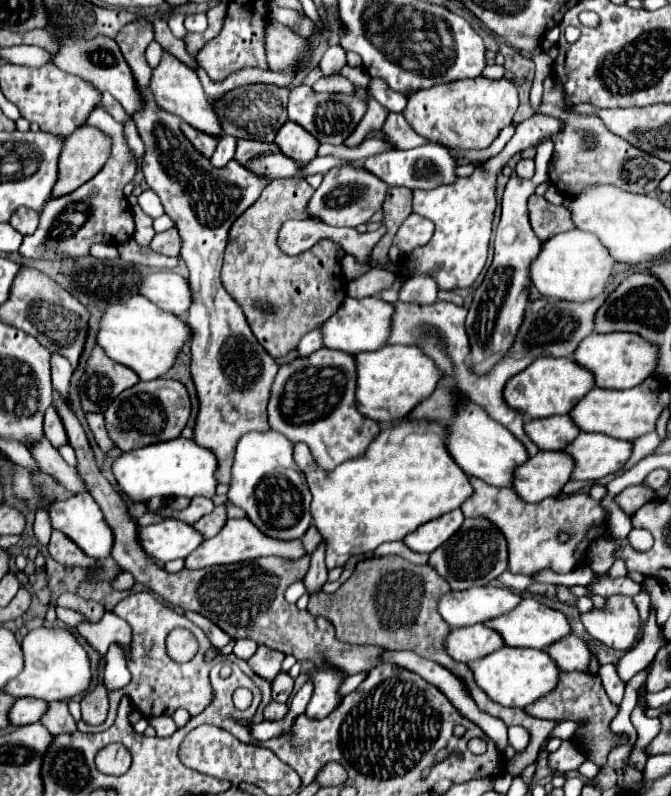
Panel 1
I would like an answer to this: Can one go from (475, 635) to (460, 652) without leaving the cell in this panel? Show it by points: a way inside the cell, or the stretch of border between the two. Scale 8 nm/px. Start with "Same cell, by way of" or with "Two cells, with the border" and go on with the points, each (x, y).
Same cell, by way of (467, 637)

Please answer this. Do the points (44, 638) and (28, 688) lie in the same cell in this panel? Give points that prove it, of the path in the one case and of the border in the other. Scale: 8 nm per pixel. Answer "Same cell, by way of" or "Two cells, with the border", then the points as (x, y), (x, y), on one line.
Same cell, by way of (51, 667)

